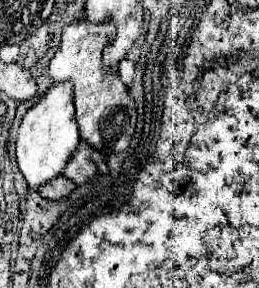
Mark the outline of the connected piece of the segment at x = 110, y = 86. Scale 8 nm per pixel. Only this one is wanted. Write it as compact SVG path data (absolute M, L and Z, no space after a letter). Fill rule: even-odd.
M87 19L73 21L71 25L63 27L61 45L49 65L53 83L73 83L77 111L75 119L79 123L81 139L105 157L121 153L129 147L137 123L135 101L129 95L127 87L121 83L119 75L115 73L115 77L107 77L107 73L103 73L101 51L107 45L107 41L111 41L111 37L115 37L115 29L111 29L111 25L91 25Z

